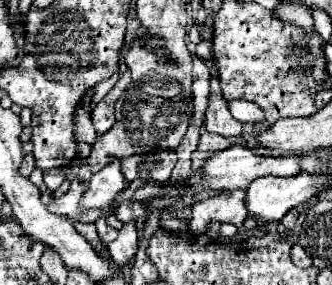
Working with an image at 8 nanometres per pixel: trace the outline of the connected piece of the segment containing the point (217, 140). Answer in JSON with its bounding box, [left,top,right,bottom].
[199,132,247,154]

